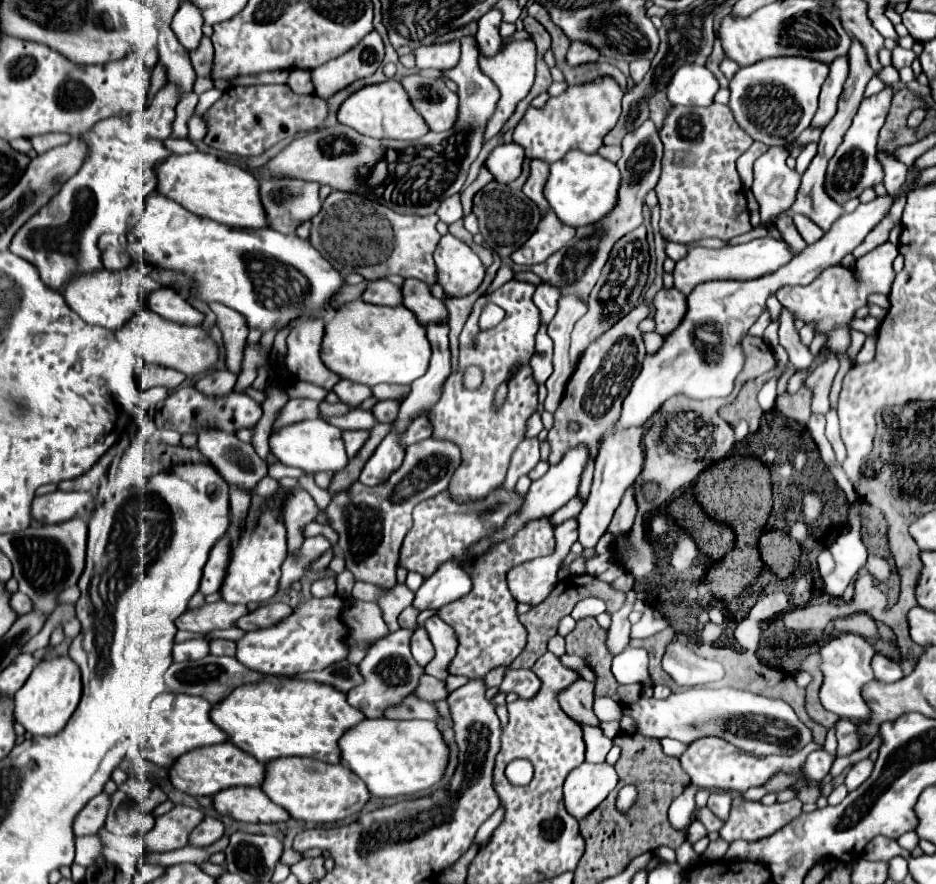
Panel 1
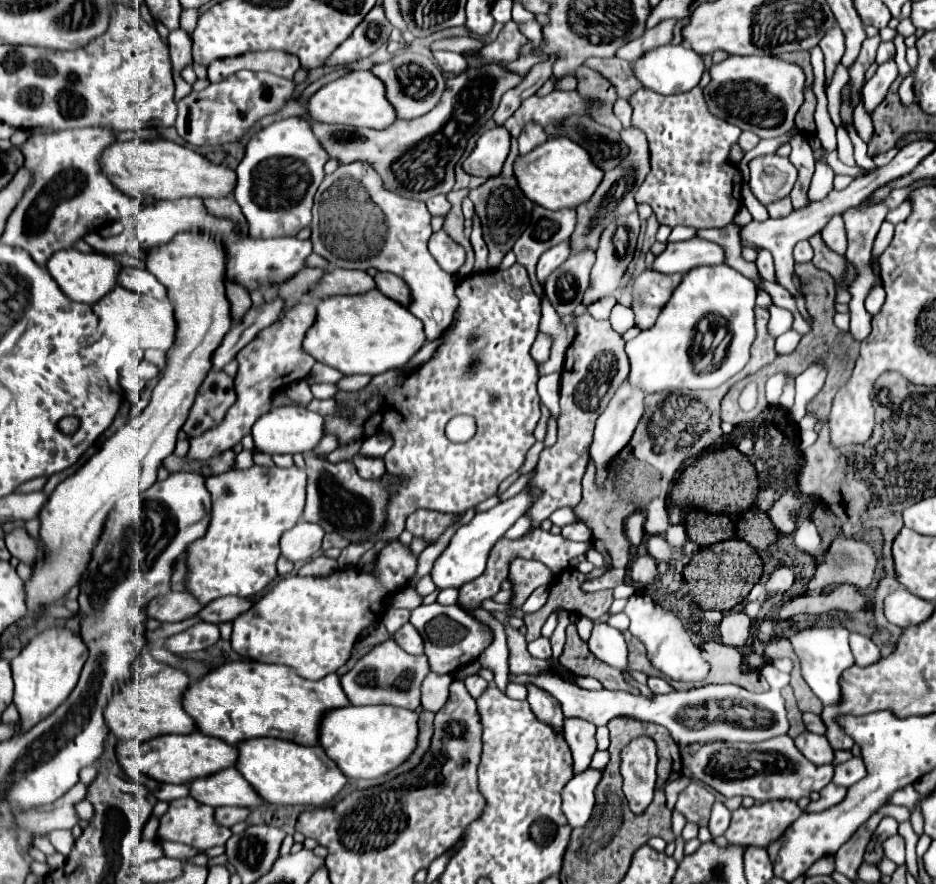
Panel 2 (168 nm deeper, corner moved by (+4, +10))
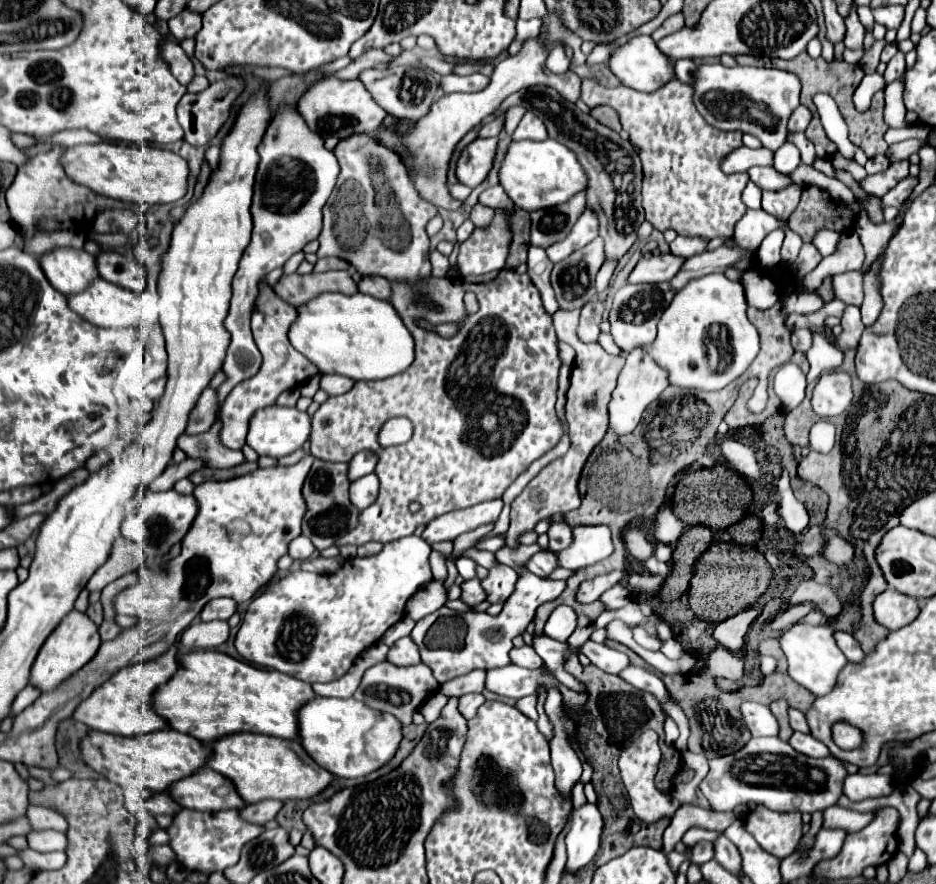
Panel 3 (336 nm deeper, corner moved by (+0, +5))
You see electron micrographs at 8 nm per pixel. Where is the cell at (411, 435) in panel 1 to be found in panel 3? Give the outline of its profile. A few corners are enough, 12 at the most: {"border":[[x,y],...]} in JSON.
{"border":[[360,451],[350,461],[350,481],[372,473],[378,455]]}

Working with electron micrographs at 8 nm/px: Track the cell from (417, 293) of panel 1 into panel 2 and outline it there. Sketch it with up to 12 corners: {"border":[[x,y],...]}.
{"border":[[388,272],[374,276],[376,290],[408,306],[410,292],[404,282]]}

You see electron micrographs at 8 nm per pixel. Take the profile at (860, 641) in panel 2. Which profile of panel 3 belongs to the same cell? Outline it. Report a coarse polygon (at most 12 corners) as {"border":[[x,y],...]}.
{"border":[[836,631],[836,643],[850,663],[862,663],[866,653],[844,631]]}

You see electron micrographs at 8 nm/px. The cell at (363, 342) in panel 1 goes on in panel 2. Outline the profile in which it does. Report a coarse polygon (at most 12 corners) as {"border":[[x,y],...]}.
{"border":[[378,290],[316,306],[304,350],[338,372],[384,374],[426,342]]}

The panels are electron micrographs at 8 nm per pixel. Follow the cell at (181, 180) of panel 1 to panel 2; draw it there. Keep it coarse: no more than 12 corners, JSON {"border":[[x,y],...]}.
{"border":[[170,140],[112,142],[106,178],[142,200],[226,198],[236,174]]}

